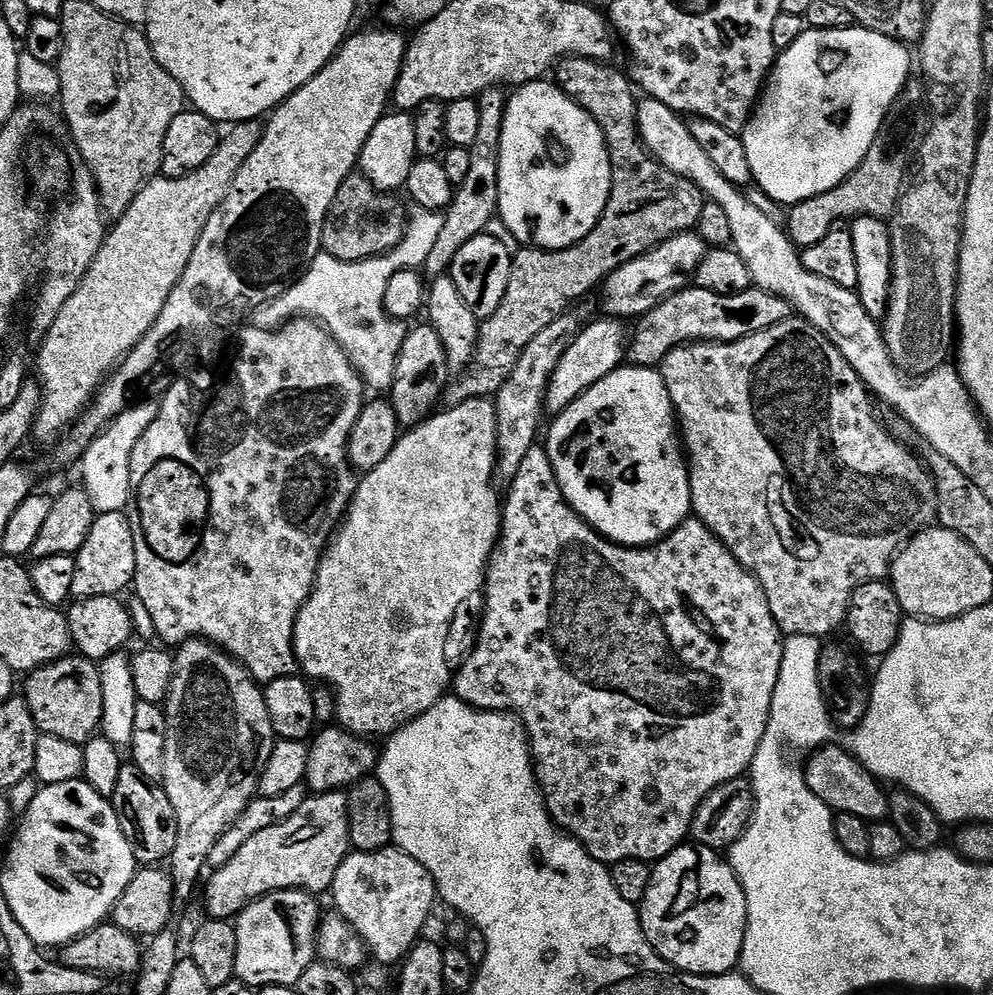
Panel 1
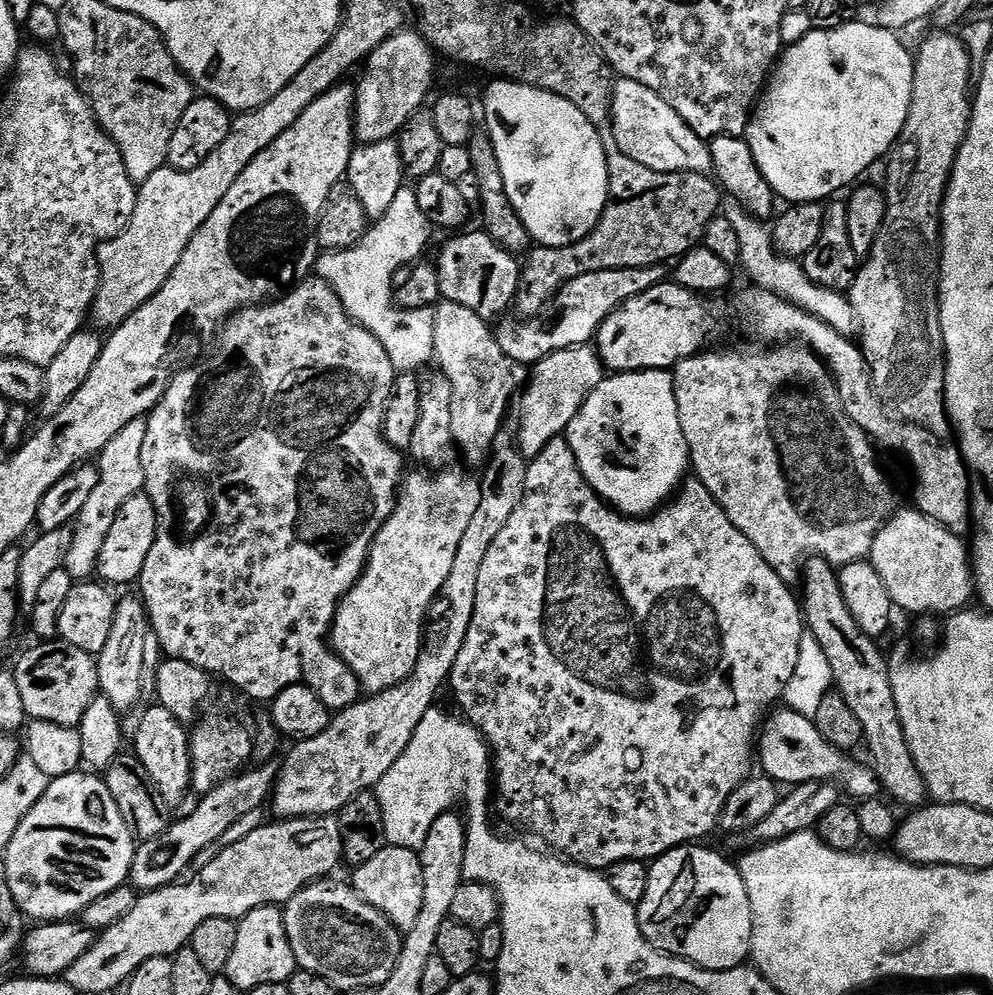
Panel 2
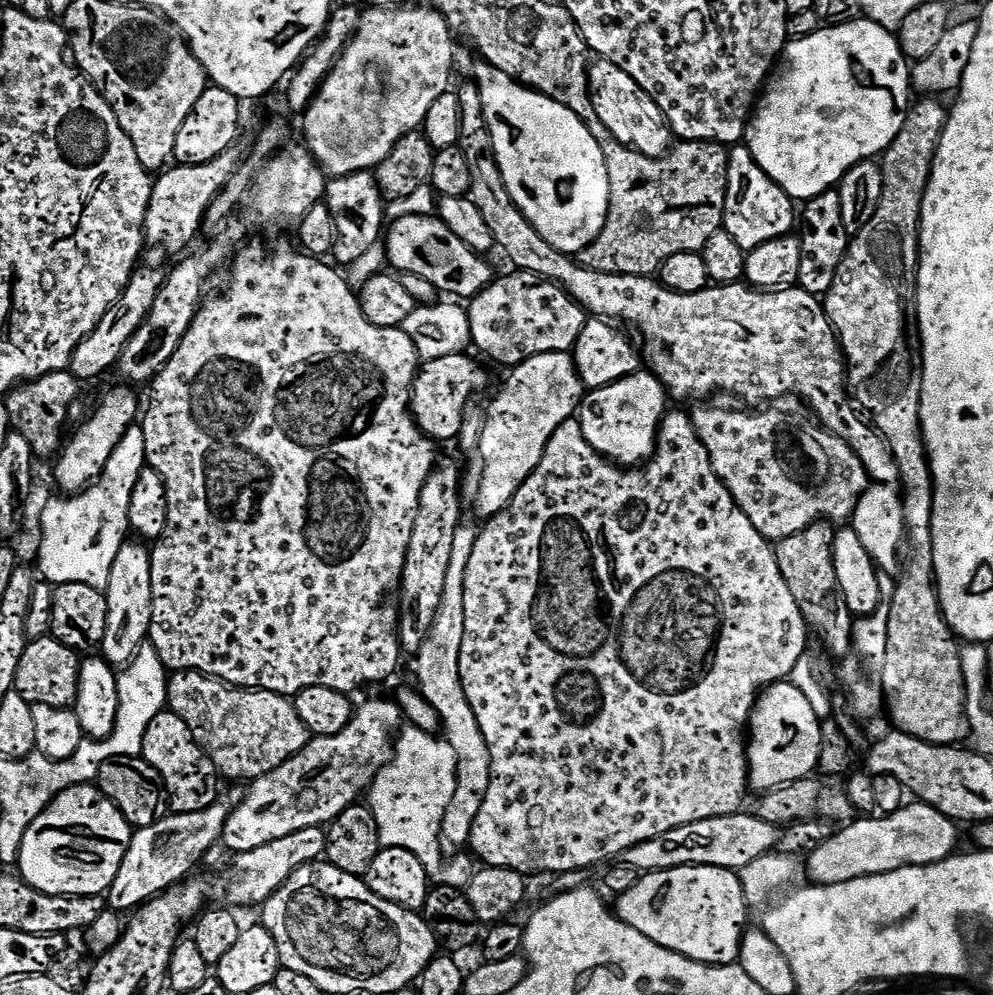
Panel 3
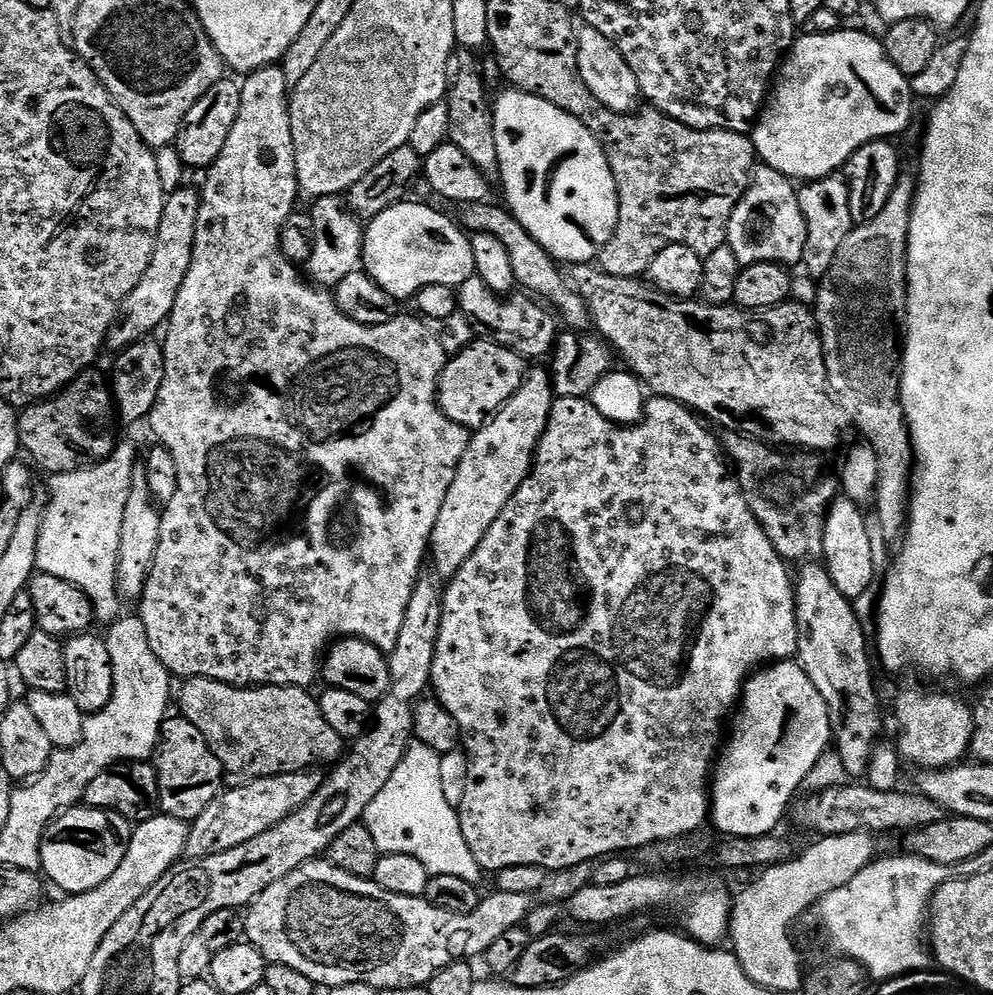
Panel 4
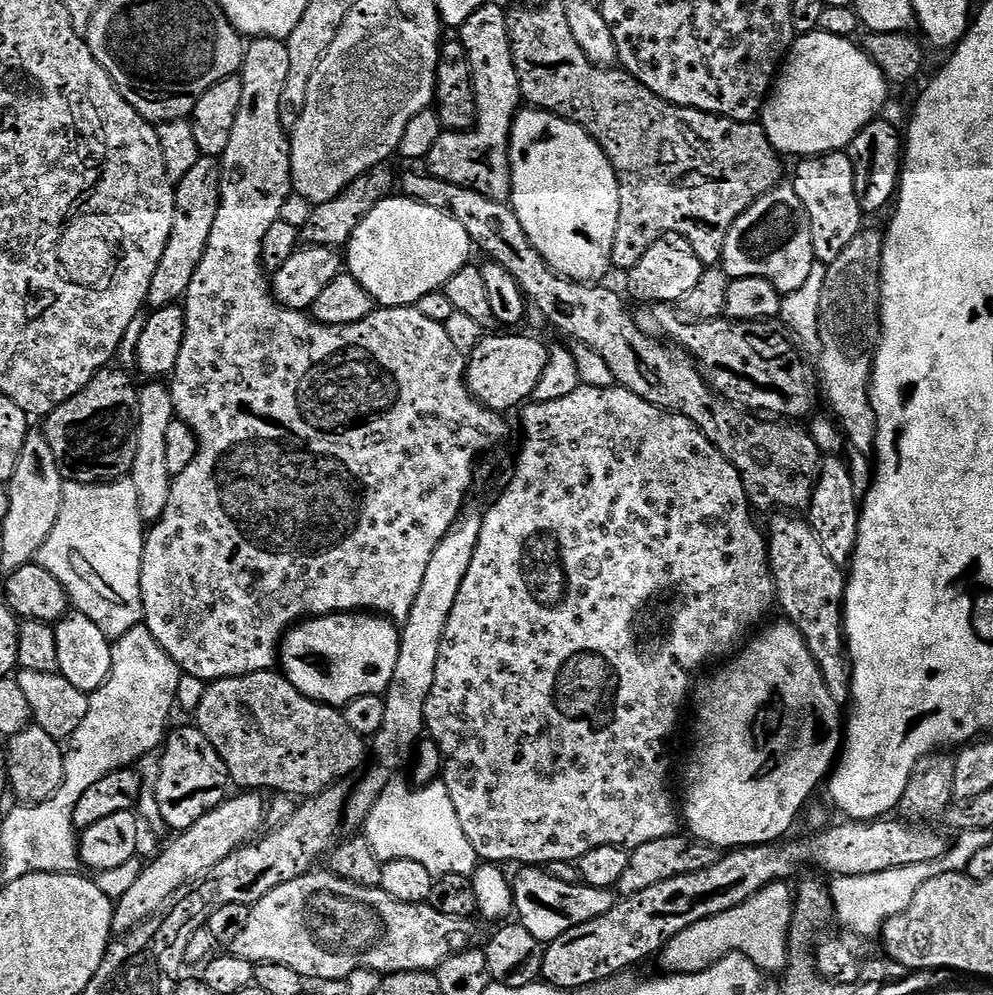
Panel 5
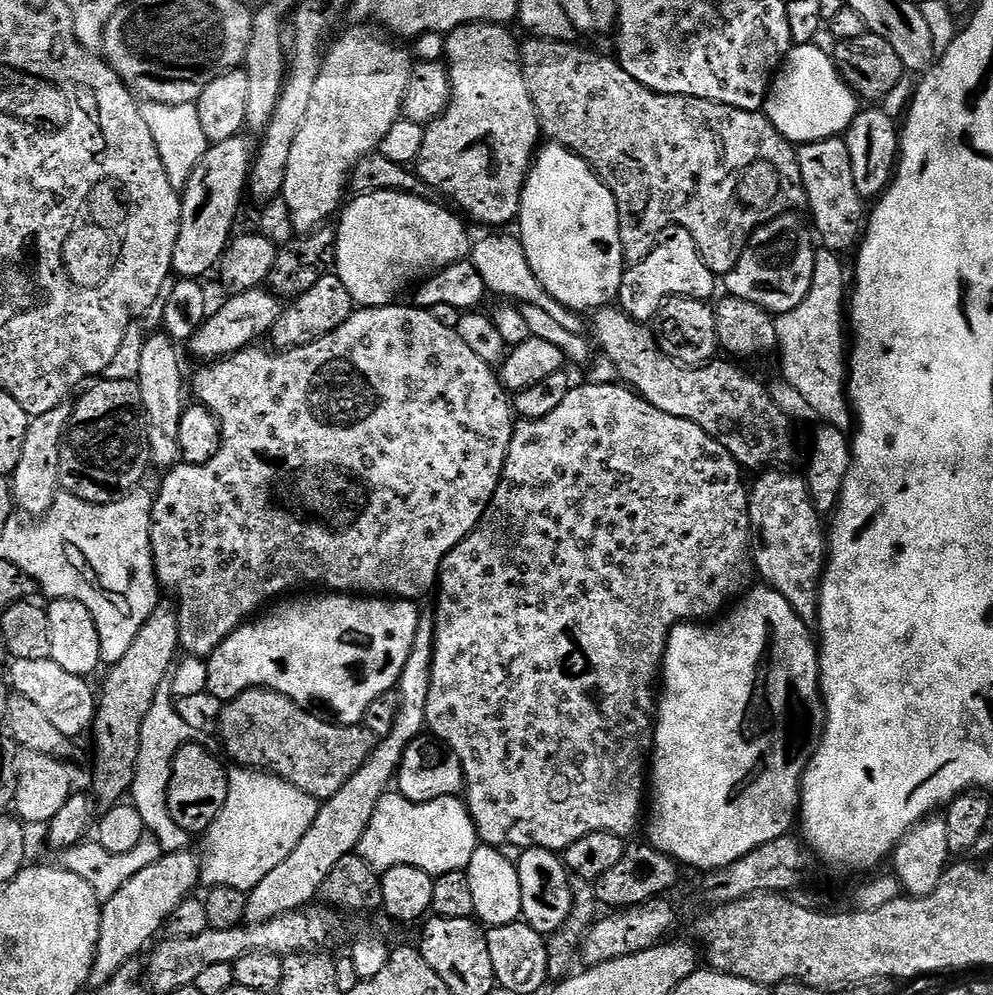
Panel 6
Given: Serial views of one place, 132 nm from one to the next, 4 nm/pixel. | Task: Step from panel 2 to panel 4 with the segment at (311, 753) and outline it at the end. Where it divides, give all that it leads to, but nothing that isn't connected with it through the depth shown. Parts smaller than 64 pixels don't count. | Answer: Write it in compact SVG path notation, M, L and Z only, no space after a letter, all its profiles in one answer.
M316 770L307 772L287 772L281 776L263 776L249 784L229 787L221 791L219 796L202 810L197 820L191 821L188 829L188 841L184 856L189 861L205 860L208 856L222 854L226 850L234 850L234 846L242 846L242 842L250 842L250 838L258 838L258 834L266 834L278 822L294 814L320 788L321 773Z

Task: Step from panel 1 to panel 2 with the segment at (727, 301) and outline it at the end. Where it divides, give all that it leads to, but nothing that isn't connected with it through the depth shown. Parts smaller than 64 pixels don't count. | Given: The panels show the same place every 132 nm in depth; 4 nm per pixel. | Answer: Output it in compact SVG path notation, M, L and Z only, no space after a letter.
M665 282L658 286L654 286L650 290L638 294L634 298L630 298L625 304L618 306L618 310L614 310L608 315L606 322L602 322L602 326L596 332L596 339L594 341L595 350L599 354L600 360L604 364L605 369L612 374L619 374L621 372L645 372L646 370L658 370L659 372L671 370L676 367L678 362L682 362L691 356L698 356L701 352L711 349L713 345L715 345L712 343L723 334L724 320L714 309L711 308L710 305L708 305L708 303L709 301L701 296L700 293L686 290L683 286L675 282Z

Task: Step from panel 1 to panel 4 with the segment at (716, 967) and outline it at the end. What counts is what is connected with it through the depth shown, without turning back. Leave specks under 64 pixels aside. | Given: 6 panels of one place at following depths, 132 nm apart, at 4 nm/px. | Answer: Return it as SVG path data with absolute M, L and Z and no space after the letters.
M633 876L614 886L589 884L578 890L566 902L568 912L580 924L612 924L615 920L628 920L639 912L652 912L655 908L674 908L680 919L679 927L695 943L720 946L730 932L733 897L712 876Z

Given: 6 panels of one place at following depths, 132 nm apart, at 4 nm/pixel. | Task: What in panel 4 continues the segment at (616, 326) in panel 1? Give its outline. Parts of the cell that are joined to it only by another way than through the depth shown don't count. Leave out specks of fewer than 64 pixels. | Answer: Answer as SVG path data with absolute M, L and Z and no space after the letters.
M533 367L522 386L499 408L492 419L471 433L466 454L462 454L462 462L458 462L458 470L454 474L454 486L450 486L450 494L446 494L446 502L442 502L442 510L438 514L438 522L434 522L434 534L430 545L430 564L435 575L441 578L451 578L466 566L466 558L478 550L482 538L486 538L486 530L494 526L498 514L514 498L514 494L522 486L529 472L532 471L532 461L536 458L536 447L540 445L542 434L548 425L550 410L554 403L552 391L552 373L547 367Z

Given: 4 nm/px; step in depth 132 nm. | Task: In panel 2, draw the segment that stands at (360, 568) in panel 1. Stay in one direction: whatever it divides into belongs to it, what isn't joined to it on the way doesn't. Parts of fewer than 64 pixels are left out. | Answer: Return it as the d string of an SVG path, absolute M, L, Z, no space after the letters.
M451 468L437 471L440 472L437 476L416 472L413 476L403 477L394 511L374 538L360 581L344 595L344 601L336 611L330 633L332 651L350 666L365 693L390 690L414 670L426 639L428 611L443 593L446 578L450 578L450 569L454 567L454 554L458 554L458 545L462 543L462 534L474 510L478 510L479 483L466 473Z

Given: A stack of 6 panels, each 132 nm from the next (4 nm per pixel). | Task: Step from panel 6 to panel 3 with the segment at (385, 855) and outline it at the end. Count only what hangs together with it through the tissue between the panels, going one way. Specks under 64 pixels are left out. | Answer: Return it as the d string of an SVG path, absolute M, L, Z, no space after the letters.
M411 726L399 729L391 760L376 776L366 793L367 803L378 822L380 843L385 848L410 850L427 868L428 879L435 885L465 890L476 871L469 856L456 854L446 862L440 839L441 824L448 799L456 785L456 755L447 739Z

